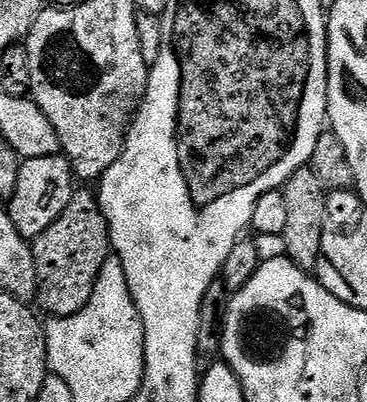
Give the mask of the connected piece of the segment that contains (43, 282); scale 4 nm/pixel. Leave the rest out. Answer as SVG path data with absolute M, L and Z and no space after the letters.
M87 187L76 188L72 193L65 211L57 215L52 223L40 237L34 238L31 253L35 256L37 279L39 280L38 304L43 304L48 309L51 317L68 317L80 313L89 303L89 295L93 295L93 287L97 283L97 275L101 275L101 267L105 267L105 259L112 256L111 232L107 226L105 215L99 206L99 198Z

